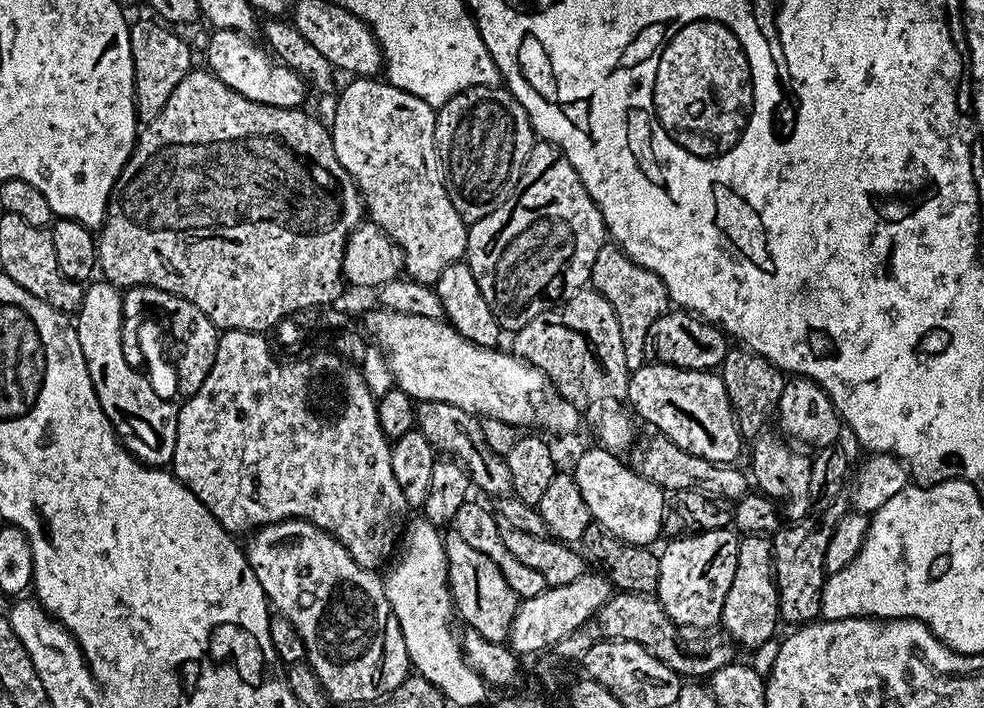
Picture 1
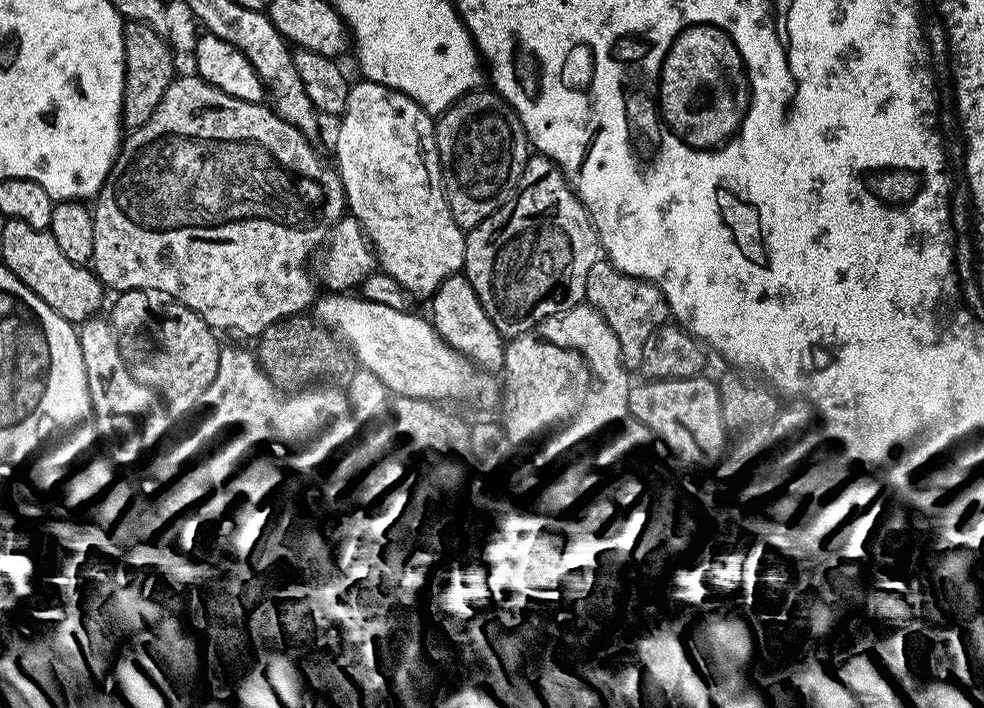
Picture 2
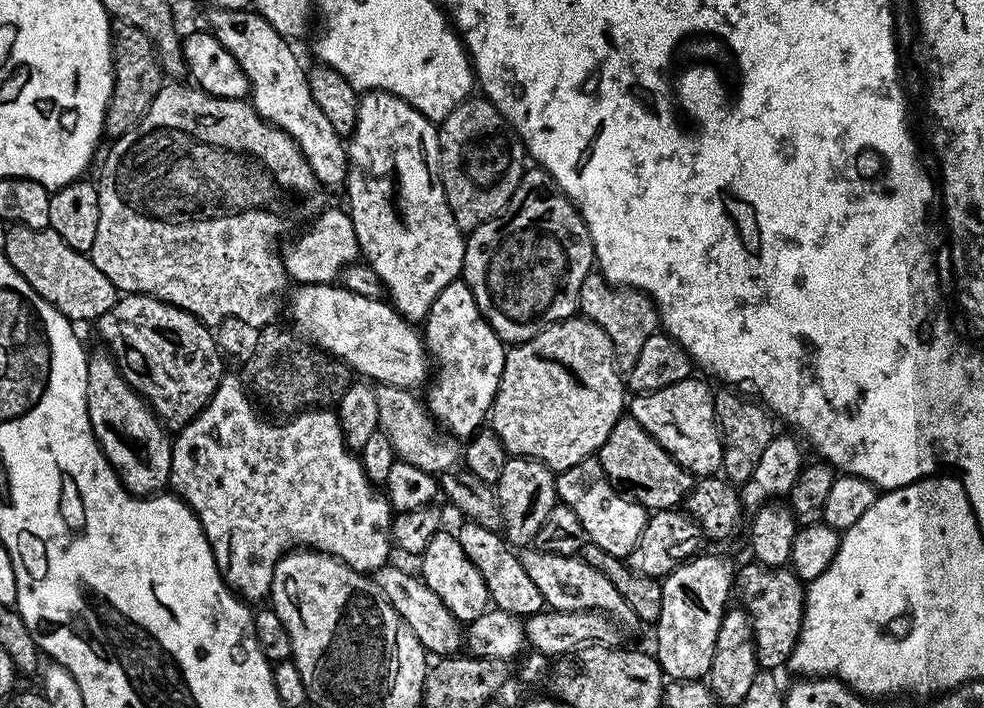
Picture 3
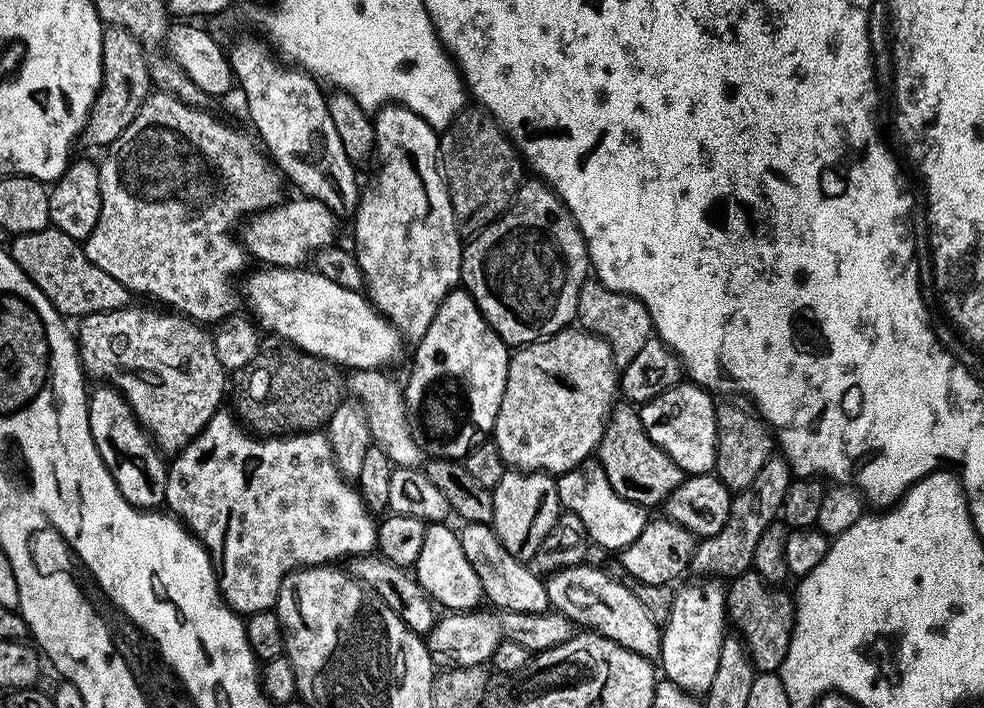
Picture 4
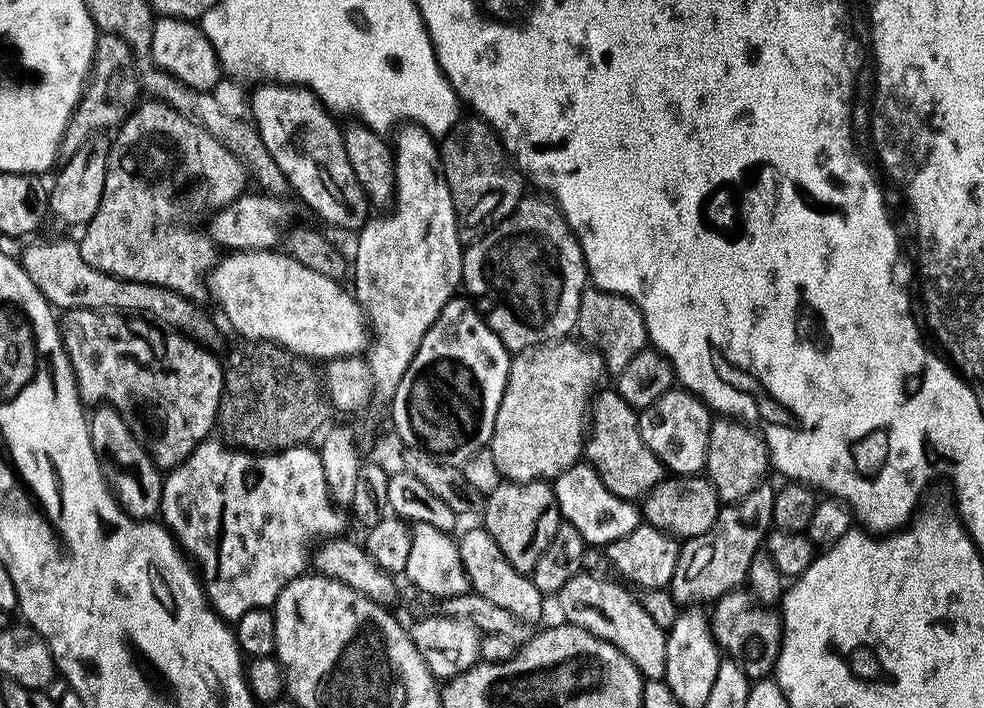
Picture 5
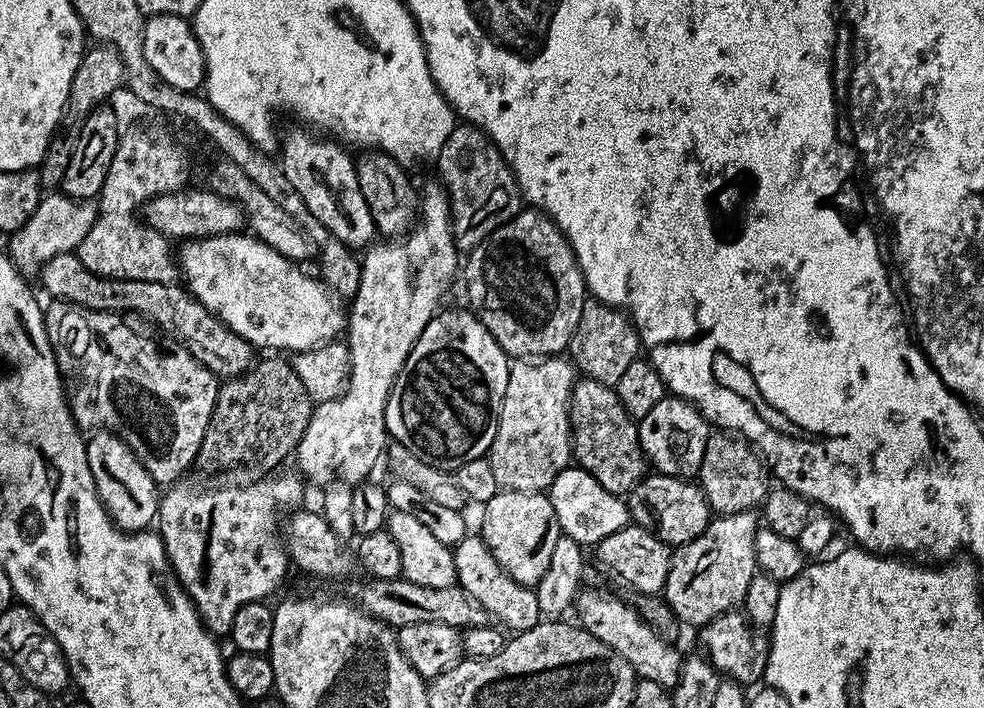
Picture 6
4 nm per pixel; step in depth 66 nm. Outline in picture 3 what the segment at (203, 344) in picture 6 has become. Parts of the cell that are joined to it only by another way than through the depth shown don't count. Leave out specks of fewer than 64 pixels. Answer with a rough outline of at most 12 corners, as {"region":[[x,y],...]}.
{"region":[[11,225],[10,266],[67,320],[95,322],[118,289],[50,227]]}

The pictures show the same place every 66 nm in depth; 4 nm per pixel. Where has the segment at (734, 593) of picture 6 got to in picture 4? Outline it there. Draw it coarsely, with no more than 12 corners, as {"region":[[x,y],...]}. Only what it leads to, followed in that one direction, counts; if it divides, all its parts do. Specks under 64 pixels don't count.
{"region":[[783,455],[733,495],[726,526],[703,537],[691,571],[731,578],[752,568],[793,479]]}

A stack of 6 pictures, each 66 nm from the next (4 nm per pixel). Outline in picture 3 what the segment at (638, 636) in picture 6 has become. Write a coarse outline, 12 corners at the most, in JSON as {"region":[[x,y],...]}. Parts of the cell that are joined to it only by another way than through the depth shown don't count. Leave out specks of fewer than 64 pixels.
{"region":[[528,546],[526,574],[549,609],[594,608],[621,625],[632,610],[579,555]]}

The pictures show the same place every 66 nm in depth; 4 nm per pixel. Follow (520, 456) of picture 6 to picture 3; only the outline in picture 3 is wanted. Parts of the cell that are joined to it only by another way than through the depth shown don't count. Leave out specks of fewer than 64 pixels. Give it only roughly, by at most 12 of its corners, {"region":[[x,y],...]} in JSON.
{"region":[[577,314],[505,351],[490,426],[559,474],[625,412],[606,330]]}

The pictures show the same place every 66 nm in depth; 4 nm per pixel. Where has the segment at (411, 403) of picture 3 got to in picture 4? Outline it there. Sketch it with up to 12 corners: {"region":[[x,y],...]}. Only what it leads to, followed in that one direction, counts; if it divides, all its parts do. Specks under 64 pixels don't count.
{"region":[[362,368],[346,388],[368,416],[372,444],[398,468],[420,468],[401,381]]}

